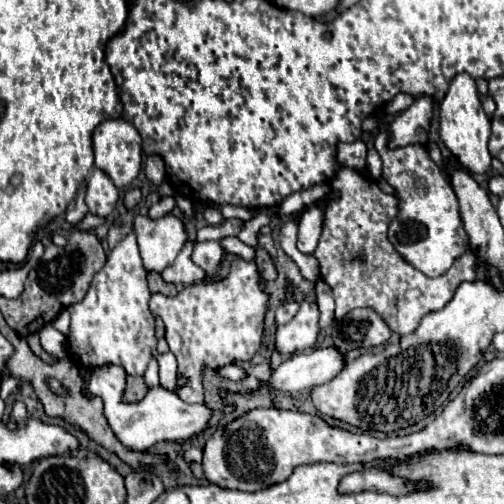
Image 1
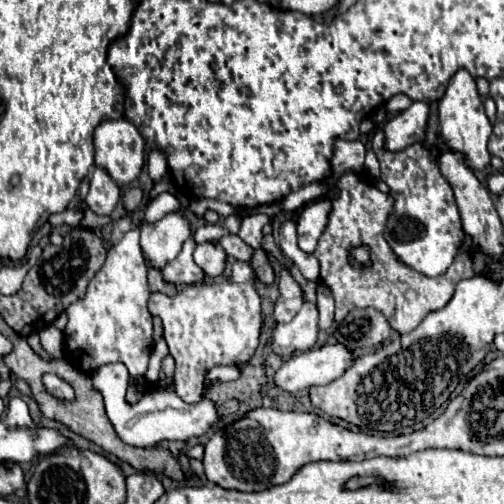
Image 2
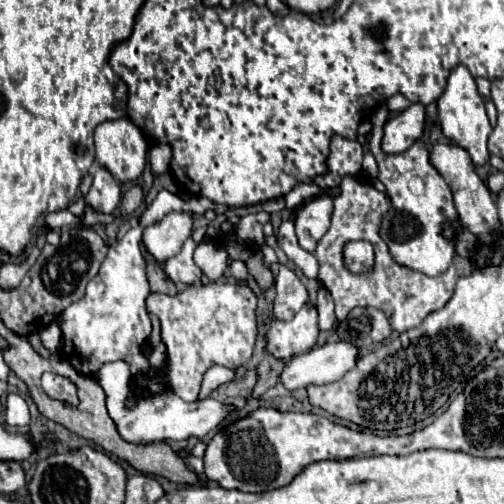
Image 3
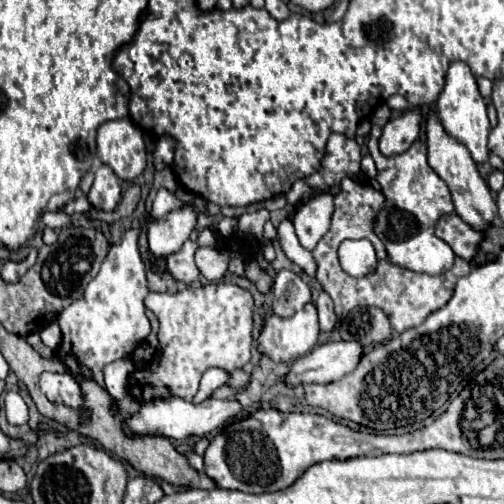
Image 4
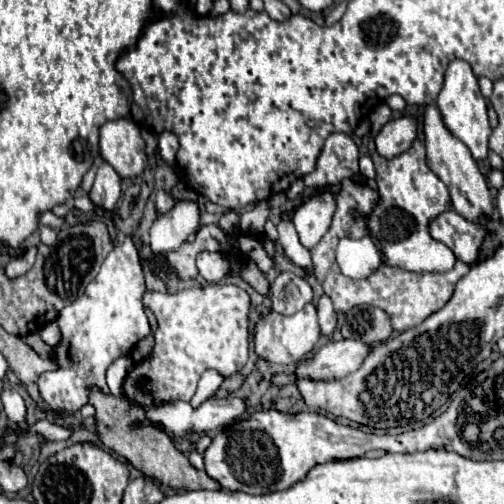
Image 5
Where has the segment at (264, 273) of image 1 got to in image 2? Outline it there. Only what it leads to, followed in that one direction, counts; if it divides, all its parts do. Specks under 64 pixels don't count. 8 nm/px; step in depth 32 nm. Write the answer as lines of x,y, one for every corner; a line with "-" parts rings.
262,248
254,250
254,256
252,256
252,260
250,260
250,266
252,266
256,278
258,278
262,284
270,286
270,284
274,282
274,270
272,270
272,266
270,266
270,262
268,262
268,258
266,258
266,252
264,252

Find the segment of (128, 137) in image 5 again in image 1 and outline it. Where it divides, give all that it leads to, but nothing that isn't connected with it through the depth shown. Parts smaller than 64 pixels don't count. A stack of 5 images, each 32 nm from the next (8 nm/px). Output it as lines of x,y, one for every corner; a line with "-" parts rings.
104,120
96,126
94,166
106,172
116,188
128,186
142,168
140,134
126,120

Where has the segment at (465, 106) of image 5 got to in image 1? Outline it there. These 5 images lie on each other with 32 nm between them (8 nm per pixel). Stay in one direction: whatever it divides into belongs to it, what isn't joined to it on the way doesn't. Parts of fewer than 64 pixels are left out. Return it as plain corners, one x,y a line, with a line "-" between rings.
466,72
454,76
444,100
440,102
440,138
446,148
458,158
458,162
468,168
468,172
478,174
490,168
490,152
488,152
488,138
490,138
490,120
484,114
482,102
478,98
476,82

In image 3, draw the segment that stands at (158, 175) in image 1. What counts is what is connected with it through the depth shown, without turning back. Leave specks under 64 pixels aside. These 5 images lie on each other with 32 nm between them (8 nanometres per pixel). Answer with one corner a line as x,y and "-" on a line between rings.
156,144
154,148
150,148
150,164
152,164
152,172
160,174
164,170
168,170
172,158
172,148
168,148
168,144

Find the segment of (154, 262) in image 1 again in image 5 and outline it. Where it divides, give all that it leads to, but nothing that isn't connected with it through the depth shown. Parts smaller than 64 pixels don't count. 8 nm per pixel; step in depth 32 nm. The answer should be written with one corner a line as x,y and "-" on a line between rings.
178,200
170,212
158,218
150,228
150,246
156,254
176,250
200,228
200,206
194,200

